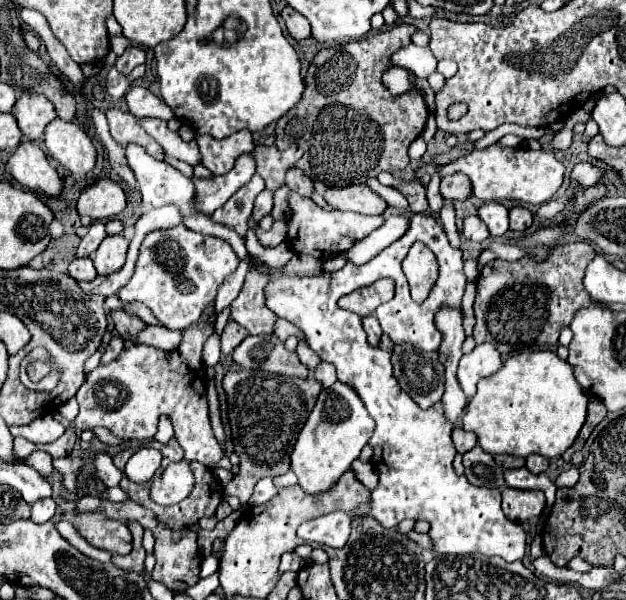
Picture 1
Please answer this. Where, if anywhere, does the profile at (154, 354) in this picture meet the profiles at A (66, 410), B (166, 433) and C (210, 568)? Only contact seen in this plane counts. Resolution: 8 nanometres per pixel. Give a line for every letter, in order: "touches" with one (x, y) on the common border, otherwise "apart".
A: touches (78, 409)
B: touches (170, 423)
C: apart

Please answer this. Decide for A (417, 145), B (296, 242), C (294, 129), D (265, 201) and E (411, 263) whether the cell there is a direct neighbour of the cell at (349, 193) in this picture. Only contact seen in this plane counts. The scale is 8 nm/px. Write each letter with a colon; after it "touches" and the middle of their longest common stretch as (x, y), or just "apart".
A: apart
B: touches (356, 212)
C: touches (347, 185)
D: apart
E: apart

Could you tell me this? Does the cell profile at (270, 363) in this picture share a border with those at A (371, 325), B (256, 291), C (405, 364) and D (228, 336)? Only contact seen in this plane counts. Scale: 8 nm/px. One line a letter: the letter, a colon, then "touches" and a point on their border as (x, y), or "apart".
A: apart
B: touches (260, 334)
C: apart
D: touches (238, 345)

